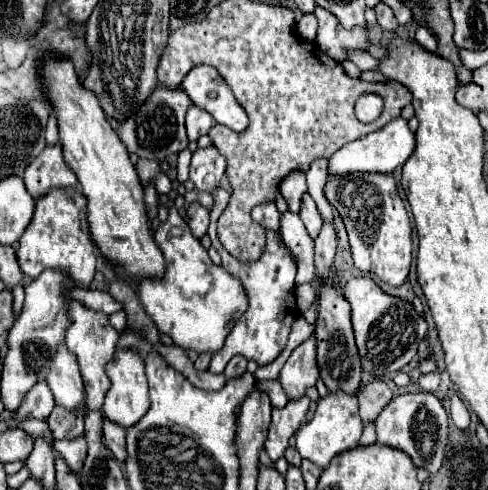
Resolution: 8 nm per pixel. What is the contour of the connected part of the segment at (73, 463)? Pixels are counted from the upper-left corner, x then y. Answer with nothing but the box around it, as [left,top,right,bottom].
[56,440,86,472]

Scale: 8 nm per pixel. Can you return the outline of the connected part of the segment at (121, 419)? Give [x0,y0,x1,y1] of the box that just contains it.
[102,348,150,428]

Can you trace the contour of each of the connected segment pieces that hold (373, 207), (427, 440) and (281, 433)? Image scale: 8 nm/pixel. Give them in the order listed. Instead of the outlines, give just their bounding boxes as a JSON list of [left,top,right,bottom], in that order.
[[324,174,412,286],[374,392,448,474],[266,396,310,462]]

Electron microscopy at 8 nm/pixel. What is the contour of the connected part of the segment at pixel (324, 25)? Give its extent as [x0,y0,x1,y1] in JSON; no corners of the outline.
[314,8,368,60]

